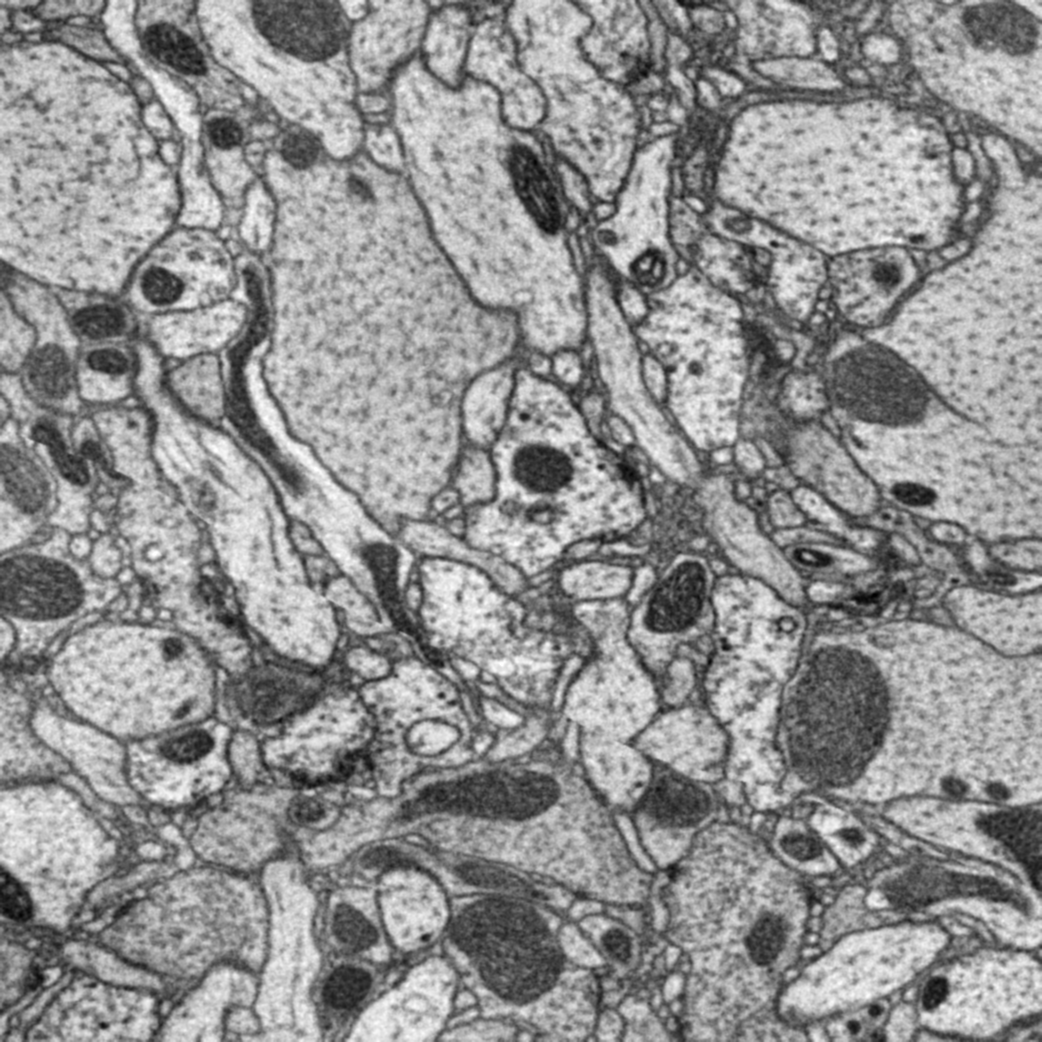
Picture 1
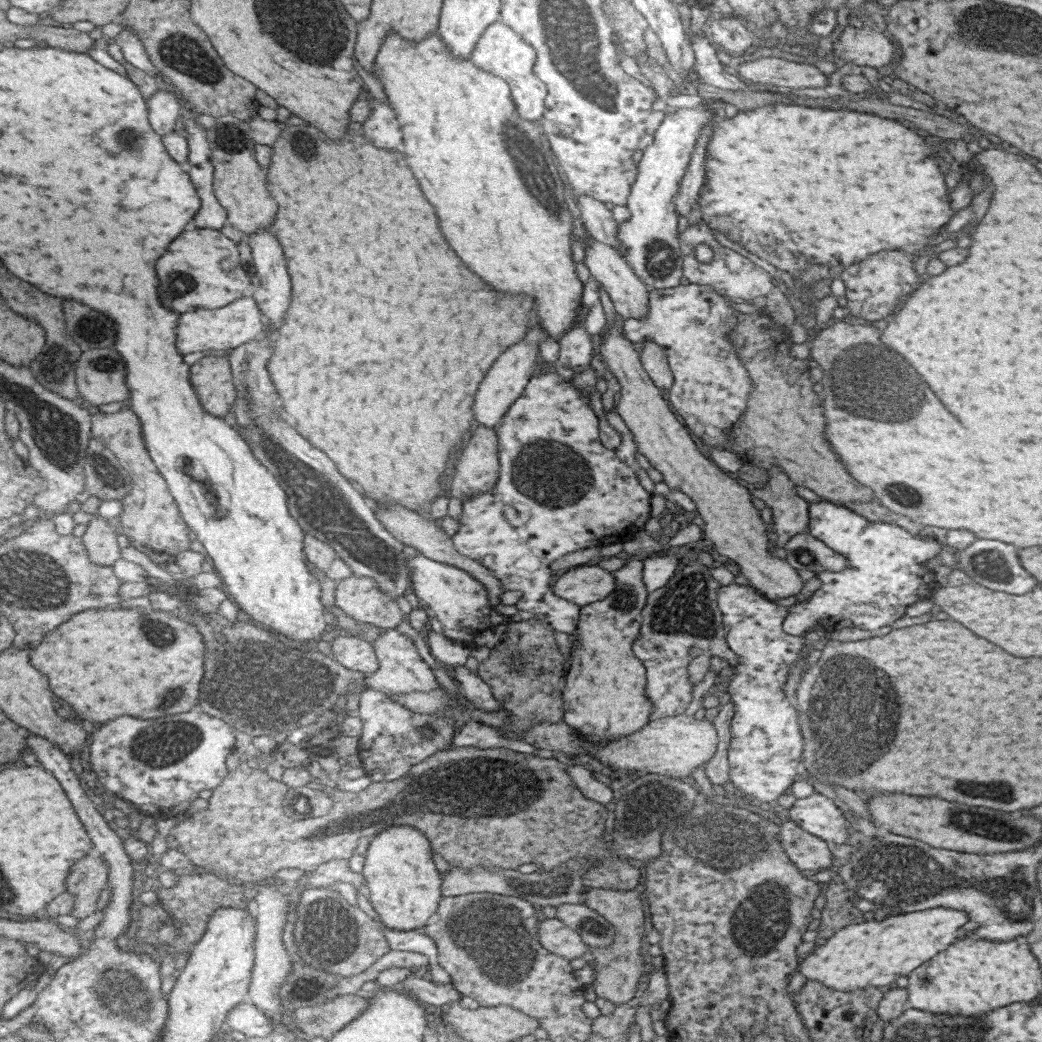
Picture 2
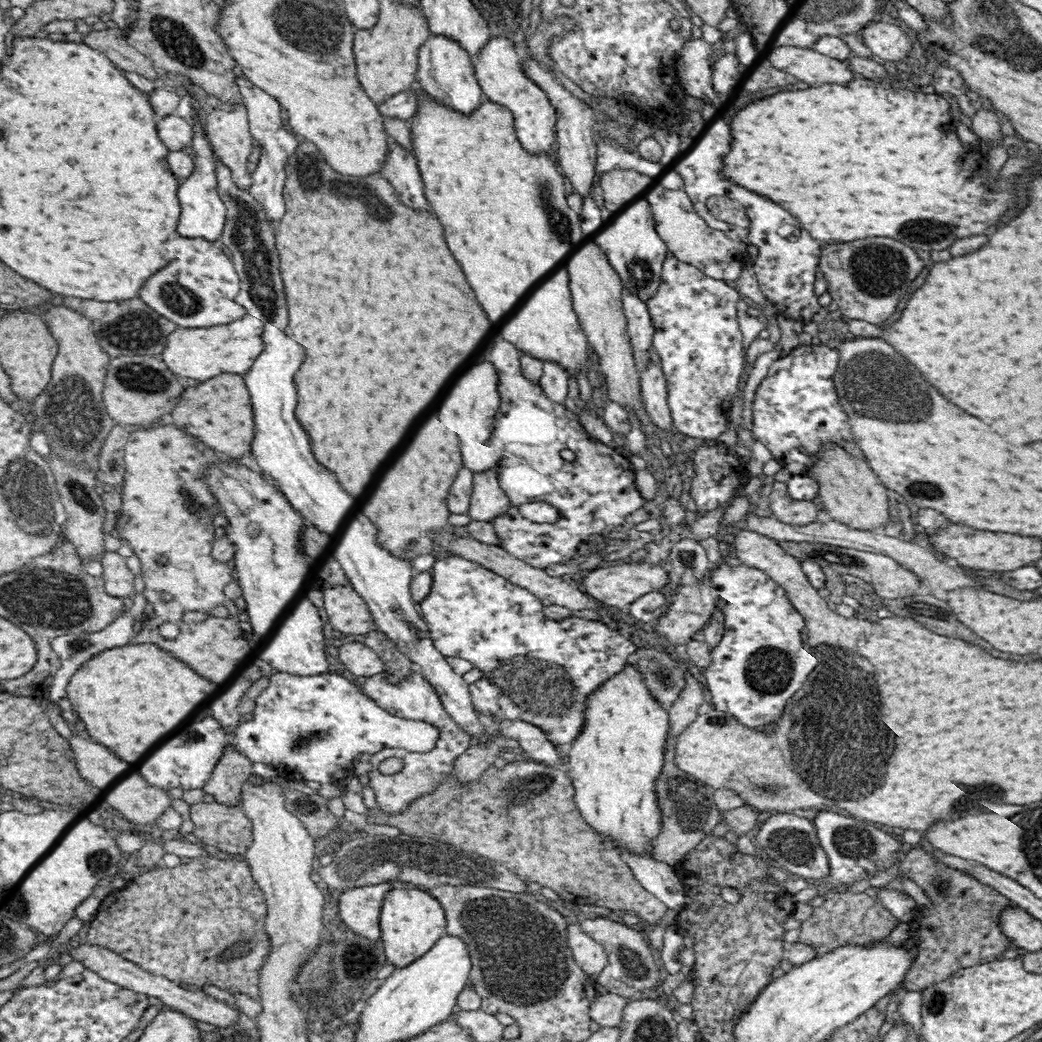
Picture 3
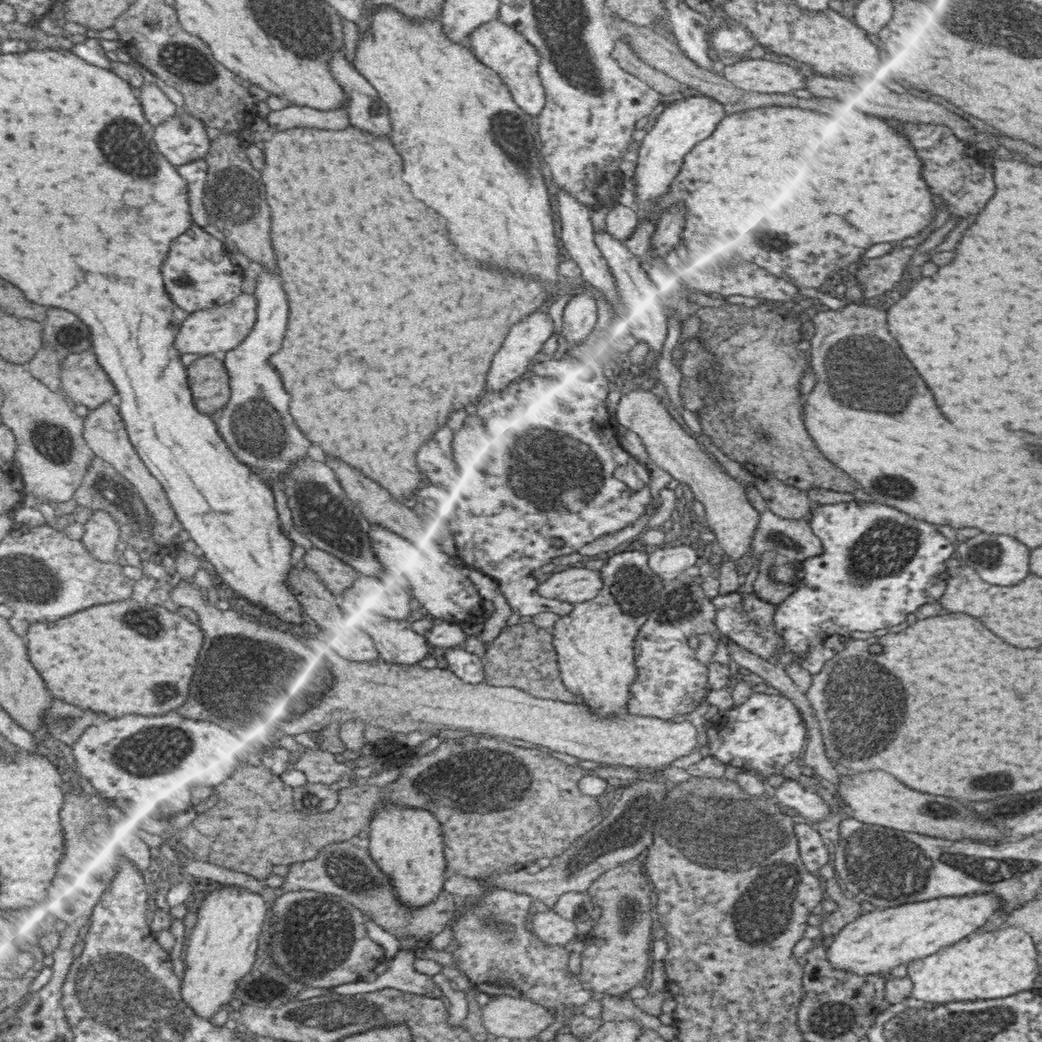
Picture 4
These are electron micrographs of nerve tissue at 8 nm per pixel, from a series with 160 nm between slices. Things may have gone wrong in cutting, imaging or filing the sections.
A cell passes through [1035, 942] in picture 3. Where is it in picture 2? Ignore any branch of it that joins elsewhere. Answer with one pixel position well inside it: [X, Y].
[893, 873]

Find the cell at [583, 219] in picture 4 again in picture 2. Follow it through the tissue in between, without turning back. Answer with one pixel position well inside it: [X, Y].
[630, 297]

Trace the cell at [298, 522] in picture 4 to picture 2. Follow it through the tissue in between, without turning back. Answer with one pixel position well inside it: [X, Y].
[324, 504]

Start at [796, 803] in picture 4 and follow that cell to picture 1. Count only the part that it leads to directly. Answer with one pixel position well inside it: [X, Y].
[841, 832]

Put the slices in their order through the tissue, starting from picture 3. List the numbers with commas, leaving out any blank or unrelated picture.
3, 1, 2, 4

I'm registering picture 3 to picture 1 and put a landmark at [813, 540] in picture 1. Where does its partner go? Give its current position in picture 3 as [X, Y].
[809, 534]

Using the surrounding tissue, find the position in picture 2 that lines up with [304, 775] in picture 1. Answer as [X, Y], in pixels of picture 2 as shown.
[295, 771]

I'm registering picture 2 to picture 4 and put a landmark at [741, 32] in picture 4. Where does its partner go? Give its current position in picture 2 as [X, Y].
[745, 28]

